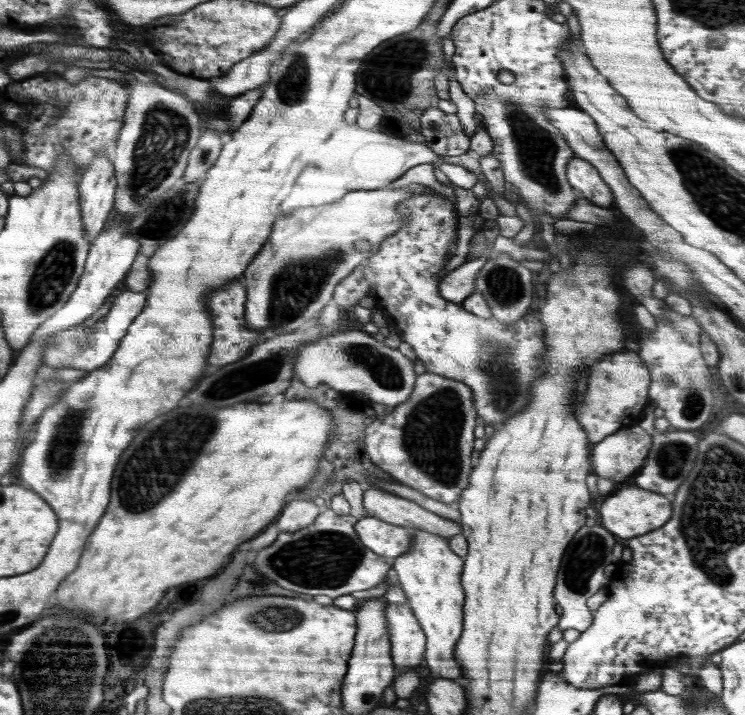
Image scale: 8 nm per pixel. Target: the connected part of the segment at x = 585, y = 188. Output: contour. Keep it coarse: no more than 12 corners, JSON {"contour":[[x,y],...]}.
{"contour":[[573,156],[567,164],[570,186],[583,198],[609,209],[612,189],[586,160]]}

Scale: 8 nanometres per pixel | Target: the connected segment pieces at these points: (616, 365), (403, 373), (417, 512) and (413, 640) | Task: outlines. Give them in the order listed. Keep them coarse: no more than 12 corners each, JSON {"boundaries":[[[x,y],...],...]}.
{"boundaries":[[[627,348],[594,366],[574,416],[590,442],[638,425],[651,376]],[[366,331],[306,343],[292,372],[310,388],[393,407],[414,362]],[[373,487],[366,514],[388,524],[449,539],[461,523]],[[408,604],[384,613],[395,672],[418,666],[426,635]]]}

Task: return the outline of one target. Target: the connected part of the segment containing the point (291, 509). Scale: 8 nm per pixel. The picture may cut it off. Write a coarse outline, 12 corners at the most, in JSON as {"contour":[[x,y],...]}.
{"contour":[[300,498],[282,510],[276,526],[294,532],[319,515],[318,505]]}

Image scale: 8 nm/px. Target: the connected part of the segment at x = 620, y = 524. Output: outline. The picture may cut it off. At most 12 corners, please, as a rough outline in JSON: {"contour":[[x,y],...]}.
{"contour":[[624,486],[600,506],[618,540],[660,528],[670,496]]}

